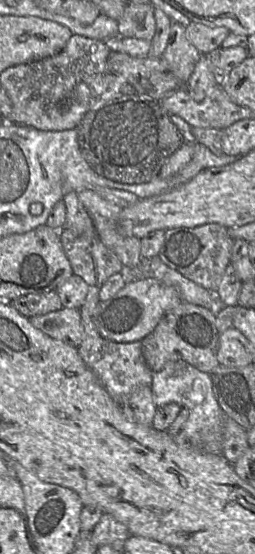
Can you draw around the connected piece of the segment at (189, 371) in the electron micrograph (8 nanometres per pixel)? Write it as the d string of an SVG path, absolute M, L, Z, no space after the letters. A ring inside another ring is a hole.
M178 360L162 370L153 372L150 387L157 407L177 403L189 410L187 420L176 435L176 443L201 453L216 455L223 453L225 415L215 398L210 374L198 370L184 360Z

